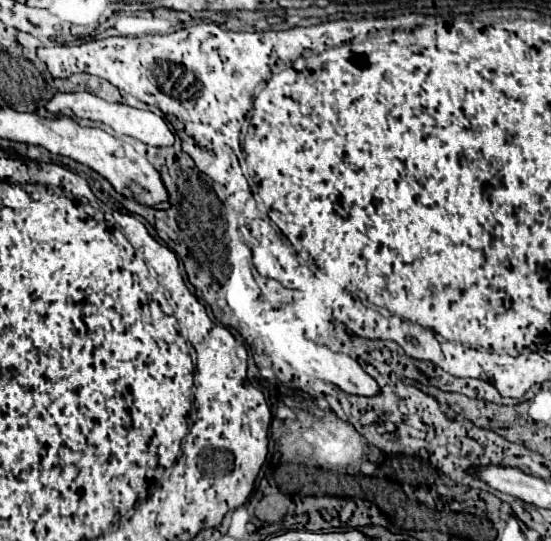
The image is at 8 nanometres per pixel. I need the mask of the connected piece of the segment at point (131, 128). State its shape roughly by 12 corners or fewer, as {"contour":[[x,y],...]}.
{"contour":[[57,93],[45,109],[109,125],[119,135],[171,147],[165,121],[93,93]]}

